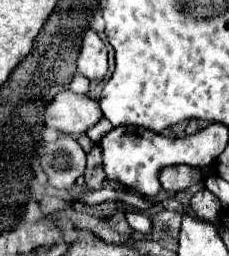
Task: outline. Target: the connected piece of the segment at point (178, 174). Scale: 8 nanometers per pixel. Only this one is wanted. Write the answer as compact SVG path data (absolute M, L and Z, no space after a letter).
M187 165L163 167L161 175L159 175L161 187L165 191L171 191L171 193L177 193L177 191L183 191L183 189L191 187L193 179L195 179L195 183L201 181L201 169L193 169L193 167L187 167Z

